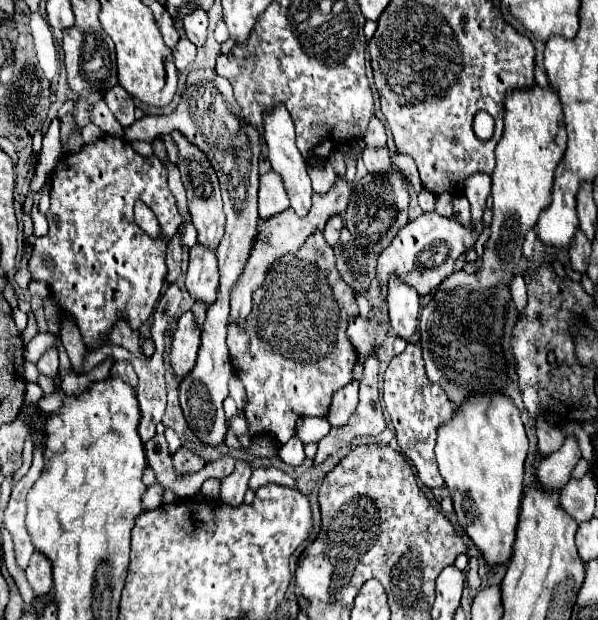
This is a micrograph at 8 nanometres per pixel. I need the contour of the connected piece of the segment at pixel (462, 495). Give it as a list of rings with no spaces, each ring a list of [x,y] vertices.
[[[506,394],[470,396],[462,408],[456,408],[452,420],[438,426],[436,460],[440,474],[452,494],[460,526],[490,566],[506,564],[512,556],[526,456],[528,438],[524,424],[512,398]]]

